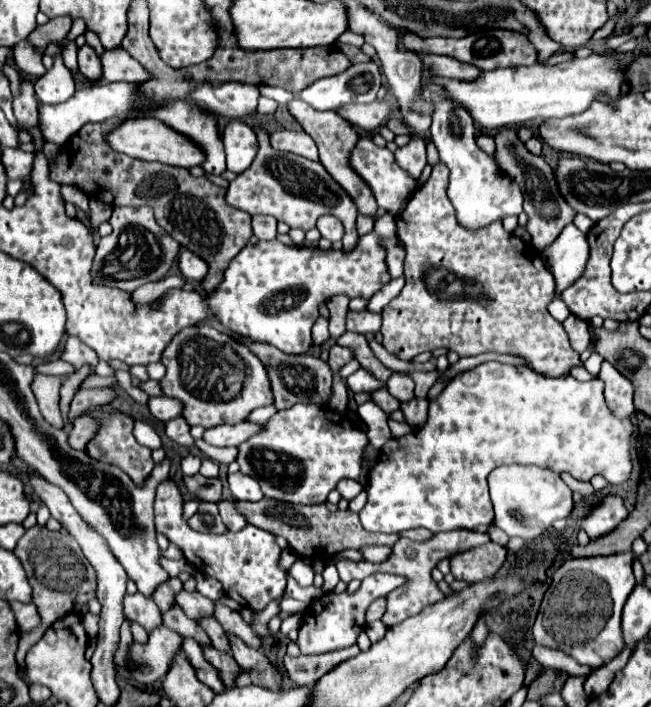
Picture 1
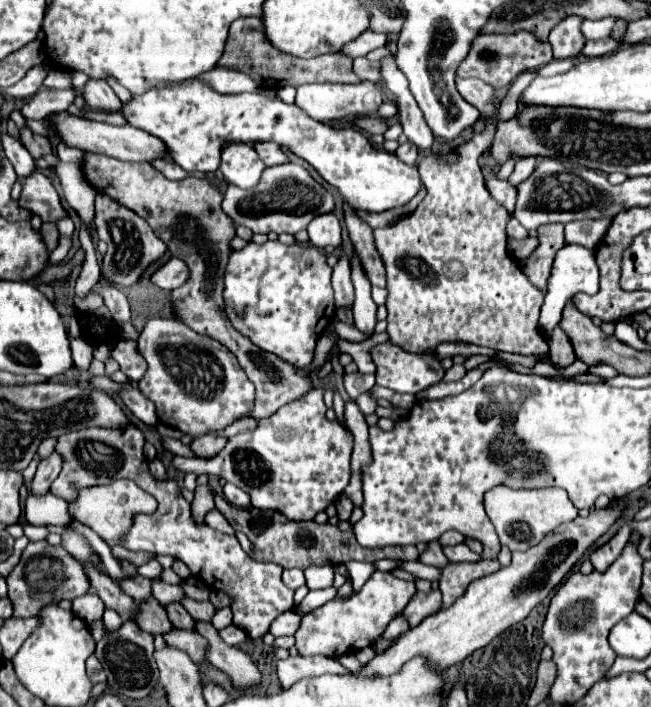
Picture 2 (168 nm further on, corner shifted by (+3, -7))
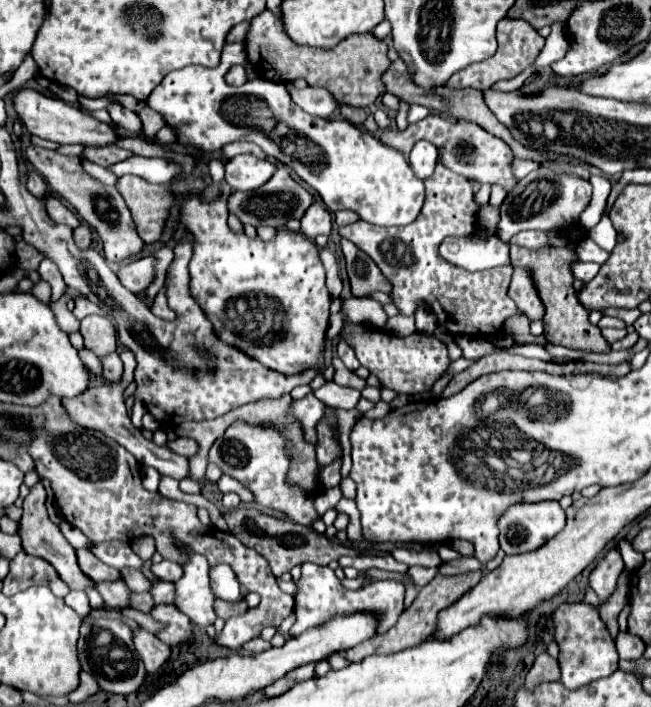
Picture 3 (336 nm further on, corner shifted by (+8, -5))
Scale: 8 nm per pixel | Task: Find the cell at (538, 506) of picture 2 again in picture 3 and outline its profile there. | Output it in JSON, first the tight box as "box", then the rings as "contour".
{"box":[498,500,566,554],"contour":[[[556,500],[544,502],[514,502],[500,514],[498,528],[500,528],[500,548],[506,554],[522,554],[540,548],[548,538],[556,536],[566,524],[566,512]]]}

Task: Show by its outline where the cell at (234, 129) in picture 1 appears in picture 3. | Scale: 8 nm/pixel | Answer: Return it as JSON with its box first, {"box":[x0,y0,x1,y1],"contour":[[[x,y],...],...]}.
{"box":[226,154,276,190],"contour":[[[240,154],[226,160],[226,182],[232,190],[256,190],[274,174],[274,170],[276,168],[270,160]]]}

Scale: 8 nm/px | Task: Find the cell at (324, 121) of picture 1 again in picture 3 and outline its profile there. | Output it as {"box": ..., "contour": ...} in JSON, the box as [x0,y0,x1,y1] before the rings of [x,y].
{"box":[342,238,390,296],"contour":[[[346,238],[342,240],[342,252],[346,258],[346,270],[354,296],[366,296],[372,290],[380,290],[386,294],[390,292],[390,282],[384,278],[372,258],[368,258],[368,254],[364,254]]]}

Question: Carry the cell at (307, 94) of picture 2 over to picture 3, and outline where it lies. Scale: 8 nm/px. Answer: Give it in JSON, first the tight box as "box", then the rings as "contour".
{"box":[290,86,336,118],"contour":[[[306,86],[302,90],[290,90],[290,96],[294,98],[294,102],[308,114],[312,116],[320,116],[320,118],[328,118],[336,108],[336,100],[332,98],[332,94],[328,94],[328,90],[318,88],[318,86]]]}

